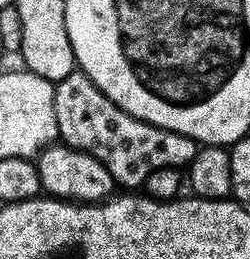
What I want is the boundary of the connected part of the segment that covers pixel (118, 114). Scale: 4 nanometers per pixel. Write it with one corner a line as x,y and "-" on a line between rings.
74,71
66,75
66,79
55,82
53,97
54,118
57,119
59,140
72,149
82,151
86,155
94,155
94,159
98,159
106,167
106,171
110,171
117,186
125,190
132,191
143,186
144,180
154,171
158,171
158,167
174,167
183,170
194,159
198,148
198,143
194,139
178,131
166,131
142,119
134,119
134,115
122,111
113,101
106,99
106,95
98,91
96,84
85,73

